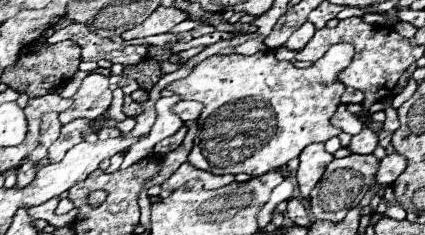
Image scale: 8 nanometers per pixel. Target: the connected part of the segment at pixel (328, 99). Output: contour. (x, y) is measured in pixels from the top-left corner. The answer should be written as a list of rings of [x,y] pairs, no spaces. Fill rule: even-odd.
[[[347,43],[333,45],[319,61],[307,69],[297,69],[289,61],[277,61],[275,51],[259,51],[255,55],[211,55],[201,61],[189,77],[177,79],[167,85],[169,91],[183,99],[201,101],[205,105],[197,119],[199,129],[195,145],[189,153],[189,163],[197,169],[211,173],[249,173],[253,177],[287,165],[287,161],[299,157],[299,153],[311,143],[325,143],[337,137],[341,129],[331,125],[331,115],[341,103],[339,97],[345,85],[339,81],[339,73],[351,63],[353,47]],[[279,119],[279,155],[251,155],[247,159],[249,133],[265,133],[265,143],[271,139],[271,131]]]

